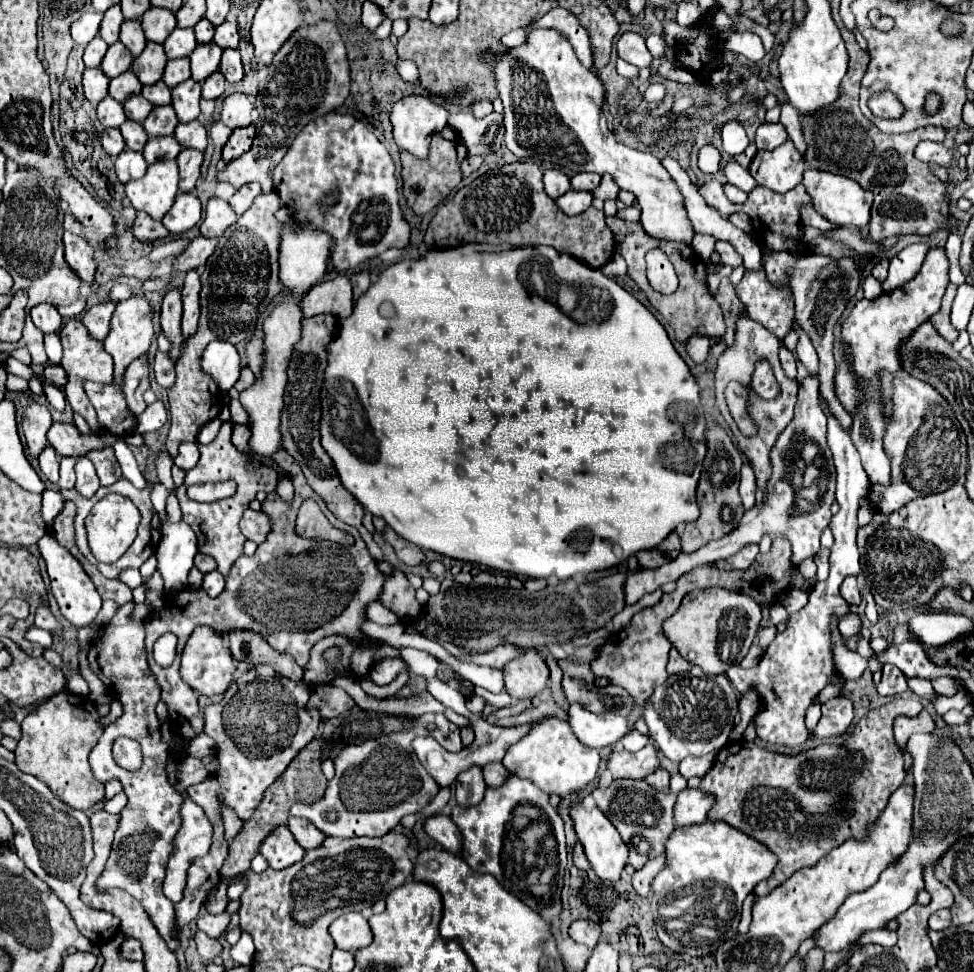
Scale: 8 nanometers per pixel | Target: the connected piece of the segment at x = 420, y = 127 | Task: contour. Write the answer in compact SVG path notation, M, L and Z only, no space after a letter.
M407 96L393 104L391 124L393 124L393 138L397 146L401 150L411 152L417 158L425 158L429 156L431 136L447 126L447 110L443 106L437 106L429 96Z

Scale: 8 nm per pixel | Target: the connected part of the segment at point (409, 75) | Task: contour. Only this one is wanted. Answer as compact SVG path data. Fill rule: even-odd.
M399 60L397 70L399 70L401 78L403 78L407 84L417 84L417 80L419 80L419 72L417 72L415 62L411 62L411 60Z

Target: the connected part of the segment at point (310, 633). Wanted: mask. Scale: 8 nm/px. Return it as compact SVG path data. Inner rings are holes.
M285 448L273 456L273 462L285 470L295 486L293 502L285 502L279 494L271 492L261 510L267 512L273 520L273 530L267 540L257 548L255 556L241 556L231 572L225 576L225 590L217 598L209 598L205 590L187 588L173 596L167 596L169 606L155 614L149 622L145 622L145 646L147 660L151 670L161 684L161 698L169 708L169 722L177 735L184 742L191 742L195 736L203 732L203 714L197 706L197 694L181 680L181 652L195 630L195 626L209 624L217 632L231 630L253 630L261 636L283 636L285 640L277 640L277 650L287 652L295 658L301 668L309 664L309 652L317 640L331 634L341 634L349 640L365 640L365 650L357 648L351 656L351 664L345 668L351 676L363 678L371 666L385 658L401 658L397 648L381 646L381 642L371 642L369 636L361 632L361 624L367 620L365 610L367 604L377 602L383 592L385 574L377 568L377 562L371 558L365 542L359 532L349 526L349 534L353 534L353 546L341 546L329 540L309 540L301 538L295 532L295 518L303 498L311 498L315 492L309 488L299 464L287 454ZM165 632L173 632L177 636L177 656L171 666L163 668L155 663L152 656L153 645Z

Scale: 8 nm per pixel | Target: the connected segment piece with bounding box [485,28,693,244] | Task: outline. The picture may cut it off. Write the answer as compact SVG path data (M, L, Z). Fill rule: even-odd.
M543 28L533 30L527 44L509 50L501 58L487 52L485 60L495 66L495 86L505 106L505 142L515 156L523 160L545 160L573 172L607 172L619 188L633 192L639 200L641 224L647 234L659 240L691 244L693 226L673 178L661 166L659 158L621 146L613 138L613 132L609 132L603 122L605 86L601 78L581 66L573 48L559 32ZM551 106L560 122L549 120Z

